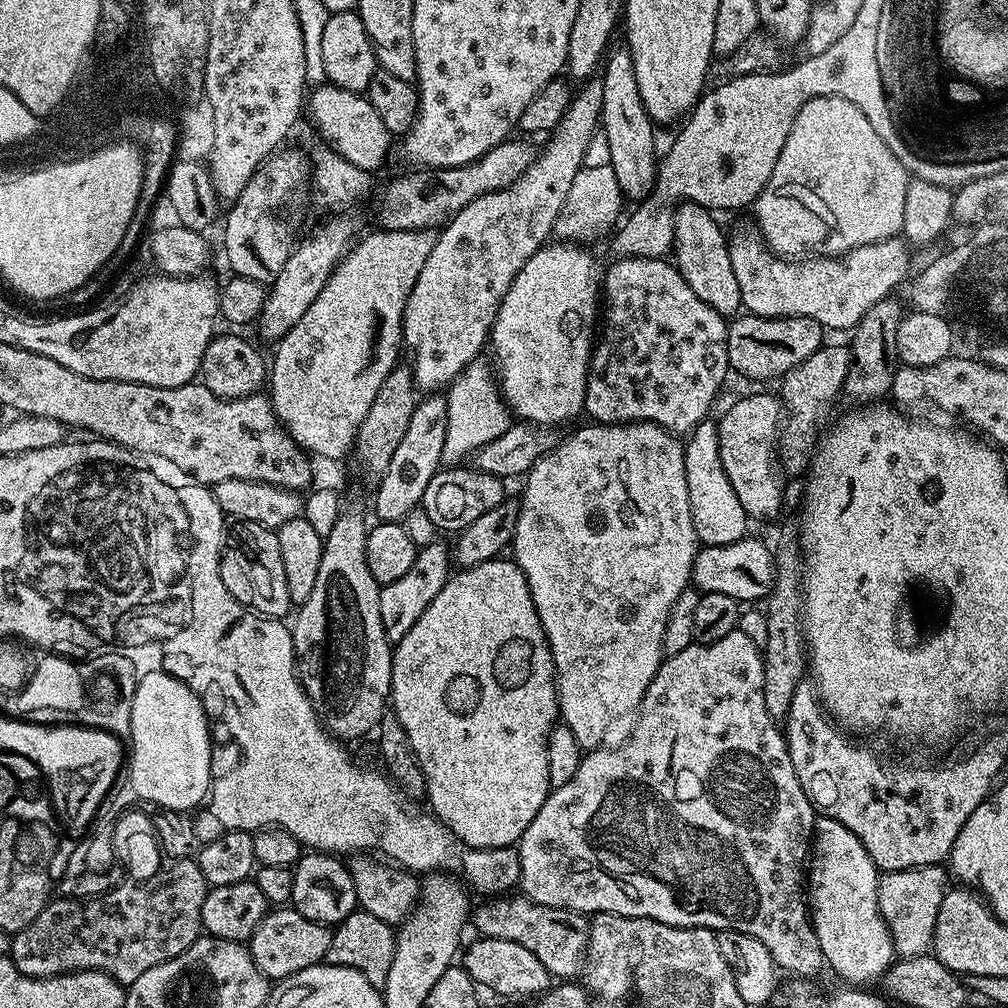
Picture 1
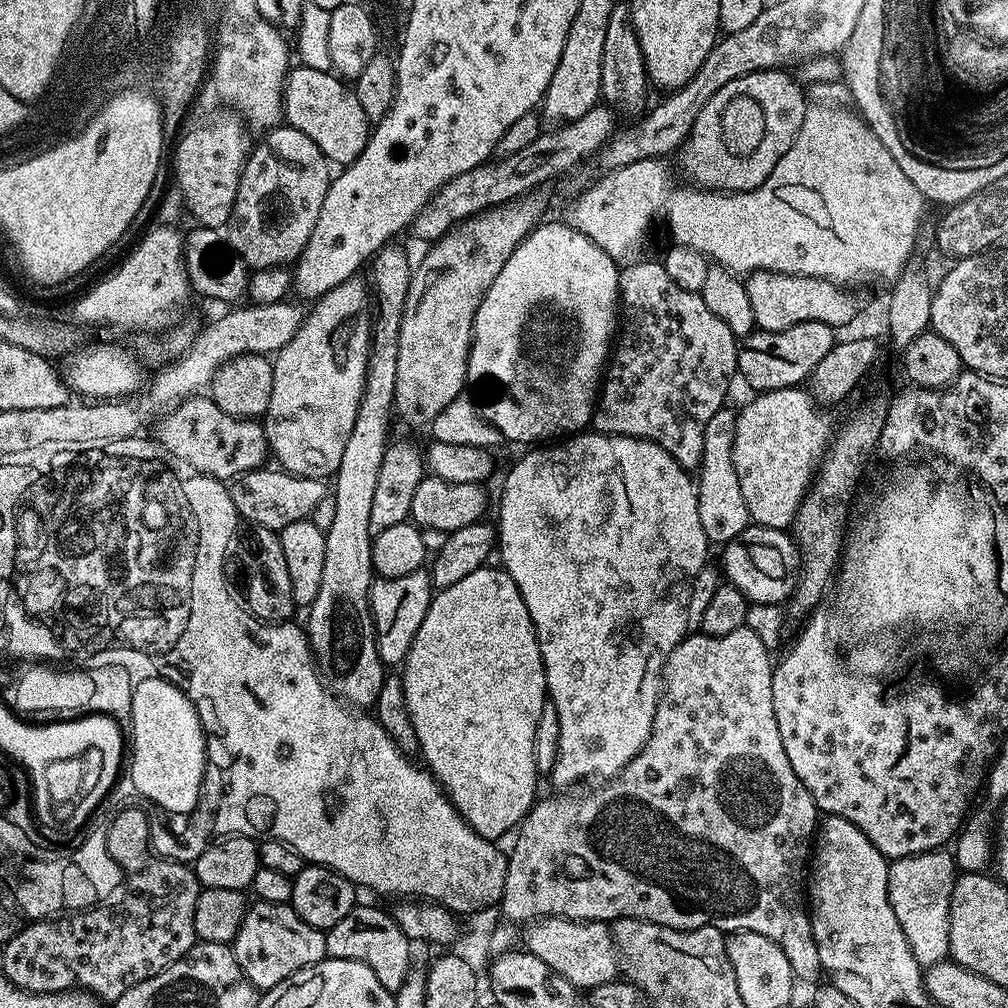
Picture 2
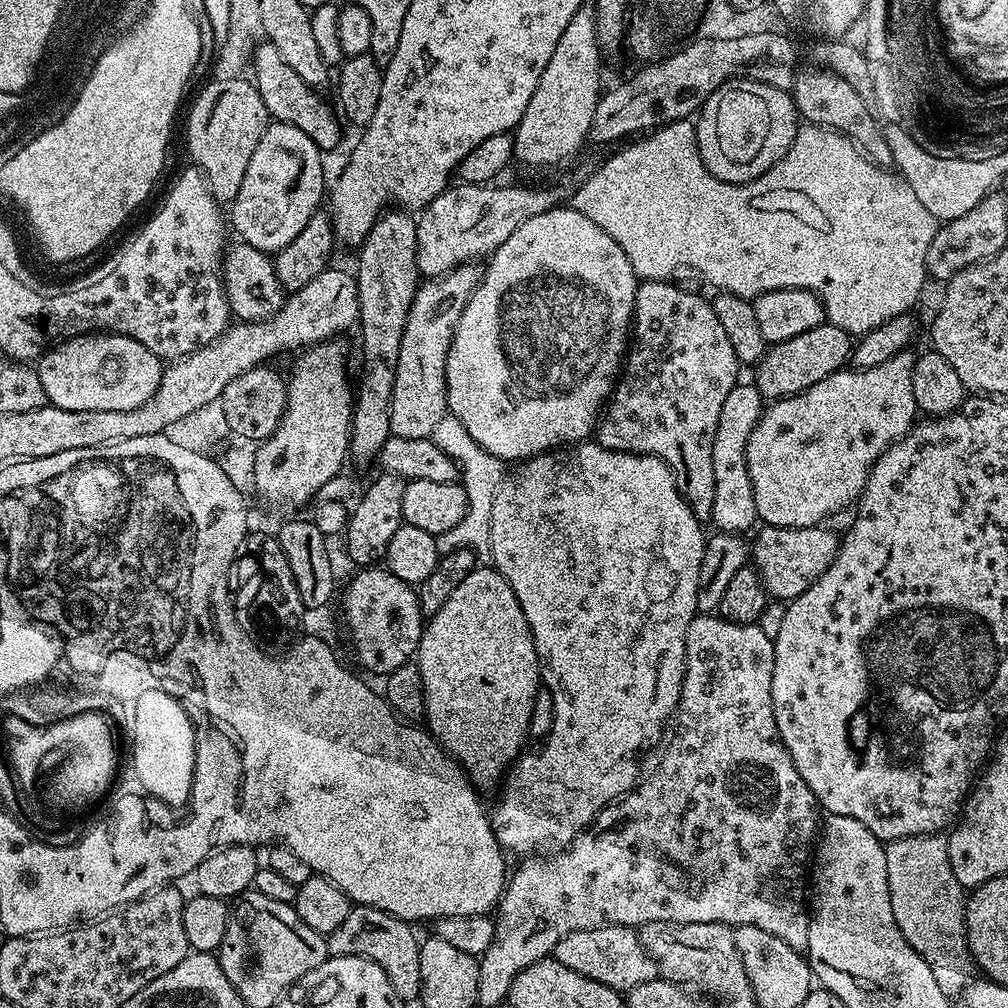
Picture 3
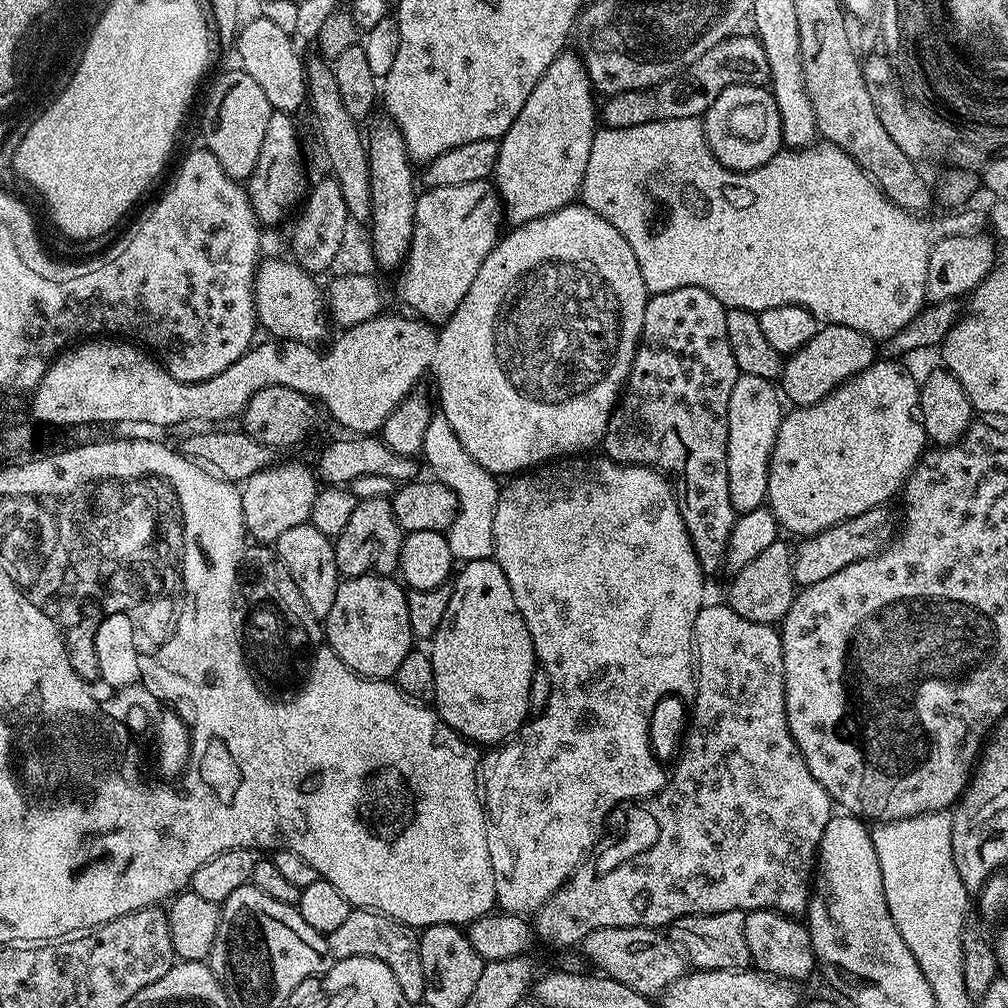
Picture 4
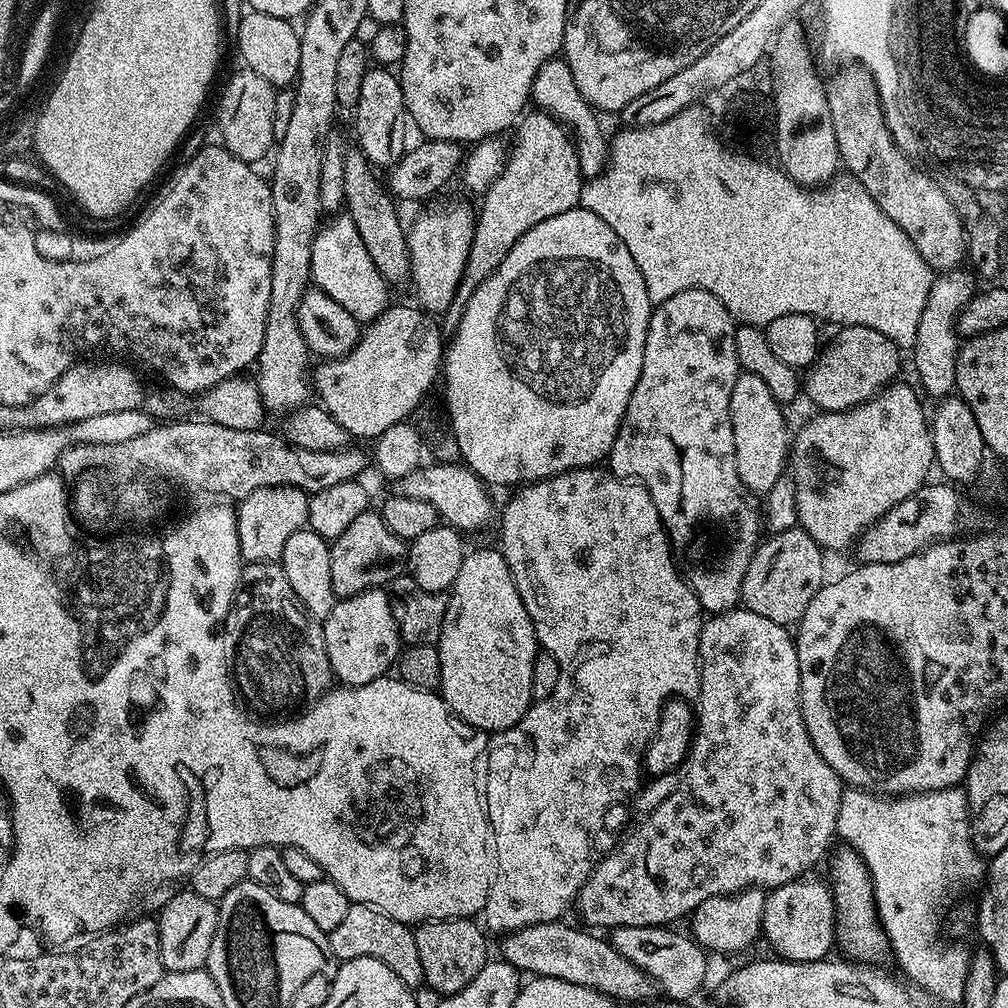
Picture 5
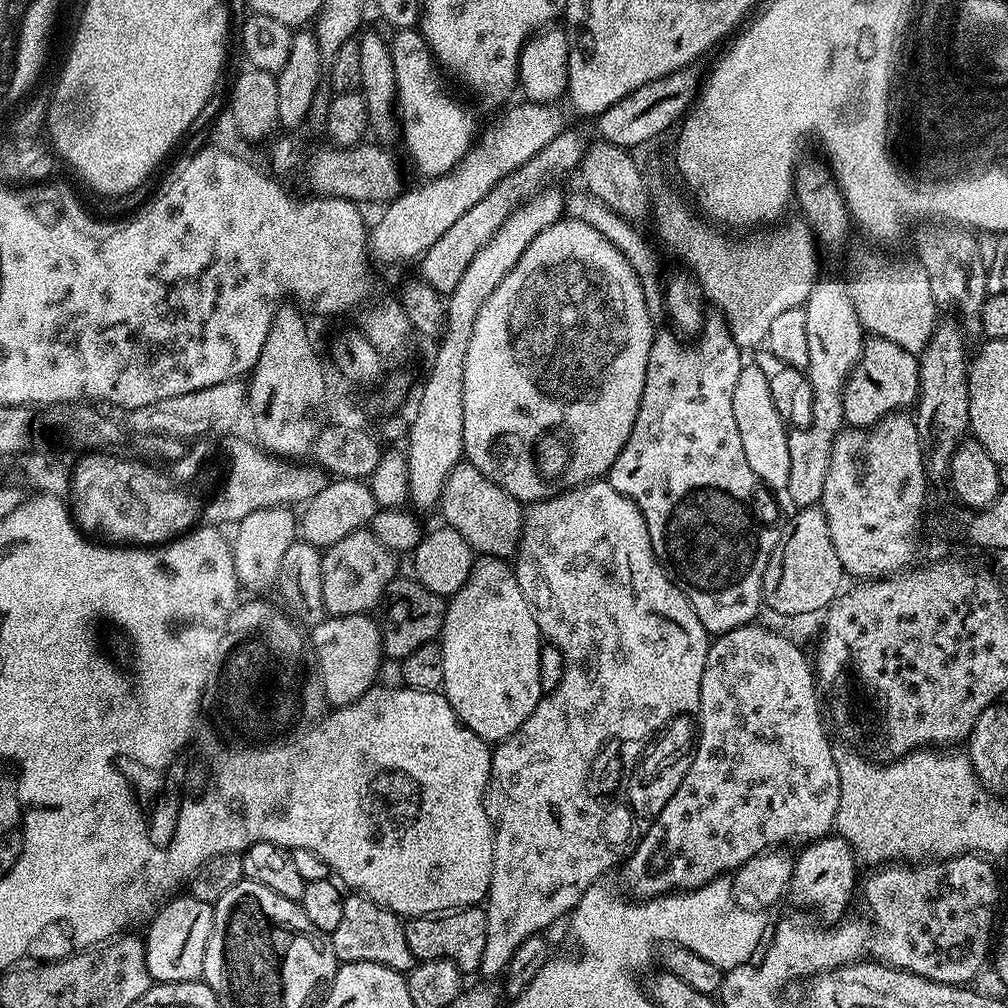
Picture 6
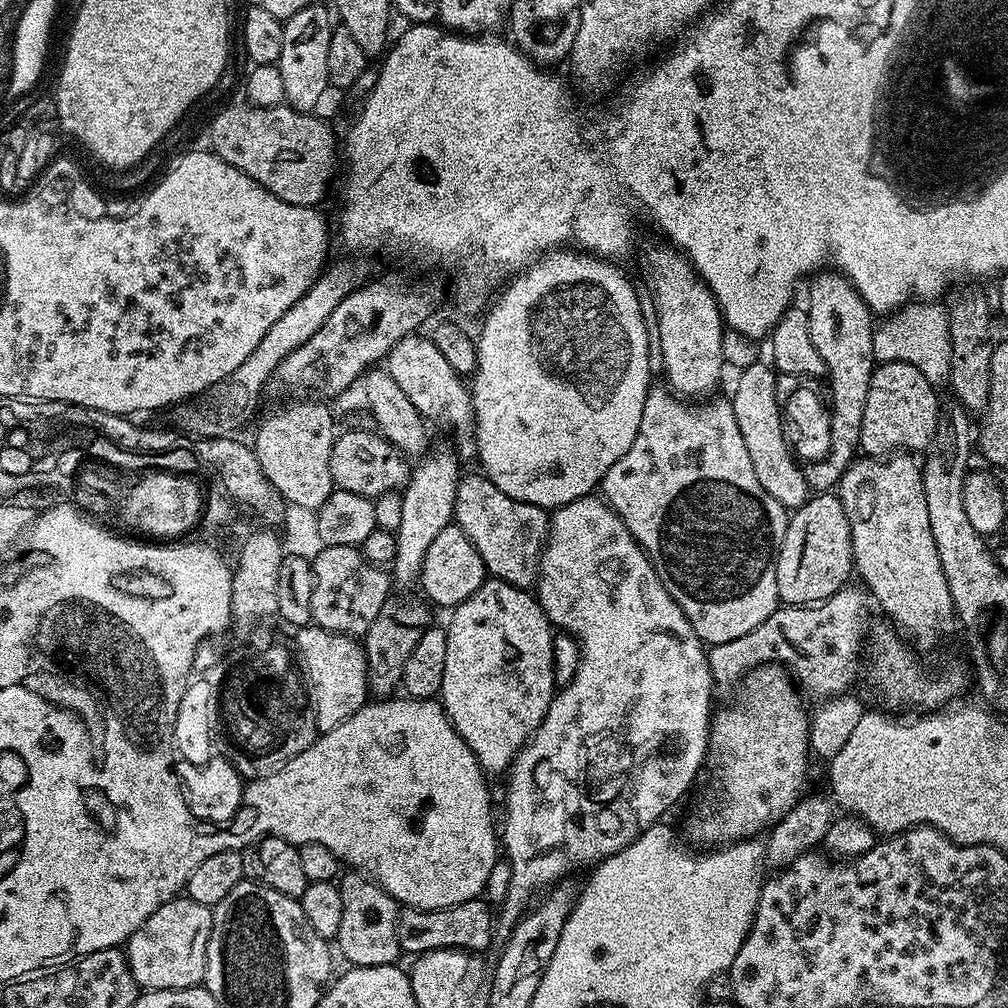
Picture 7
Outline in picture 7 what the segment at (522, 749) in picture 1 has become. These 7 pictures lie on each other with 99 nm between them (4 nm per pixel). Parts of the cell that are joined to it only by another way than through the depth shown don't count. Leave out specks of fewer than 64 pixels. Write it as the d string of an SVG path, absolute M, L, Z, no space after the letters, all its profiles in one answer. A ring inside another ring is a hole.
M495 578L485 579L484 584L478 586L478 590L474 590L474 594L470 594L470 598L466 598L466 602L462 602L458 607L451 609L449 616L452 617L449 618L448 624L446 623L448 634L446 638L446 670L442 673L439 699L443 703L444 712L452 719L452 725L458 730L458 734L466 742L466 746L470 746L470 750L476 755L476 760L485 773L507 773L509 766L512 765L512 759L520 753L520 747L528 743L532 733L538 730L542 718L546 718L546 710L558 691L554 678L554 650L552 649L554 625L549 622L548 615L542 610L539 600L531 591L516 588L512 584L507 584L504 580Z

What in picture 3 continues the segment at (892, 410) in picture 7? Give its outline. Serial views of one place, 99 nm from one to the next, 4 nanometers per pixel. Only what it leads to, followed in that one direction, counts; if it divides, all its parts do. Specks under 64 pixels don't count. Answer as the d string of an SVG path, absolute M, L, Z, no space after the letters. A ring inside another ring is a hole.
M827 322L814 326L814 330L806 330L806 334L798 334L798 338L778 342L765 351L764 357L760 359L760 363L755 365L754 368L754 372L756 372L756 377L754 377L756 389L768 402L780 400L783 396L793 396L799 392L805 392L810 386L814 386L814 382L822 382L822 378L841 371L849 363L853 347L853 337L846 330Z

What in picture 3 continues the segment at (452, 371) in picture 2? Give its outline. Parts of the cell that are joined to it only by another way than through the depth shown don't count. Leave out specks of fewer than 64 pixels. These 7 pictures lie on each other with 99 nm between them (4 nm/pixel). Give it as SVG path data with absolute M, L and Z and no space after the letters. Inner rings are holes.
M475 263L462 264L444 276L425 279L416 289L414 302L406 318L406 330L402 334L402 346L394 374L394 390L390 398L390 426L392 435L398 438L429 438L434 426L438 426L438 422L442 422L442 418L449 415L446 364L456 327L462 318L462 310L466 310L474 290L480 285L482 272L479 267L477 269L476 267Z

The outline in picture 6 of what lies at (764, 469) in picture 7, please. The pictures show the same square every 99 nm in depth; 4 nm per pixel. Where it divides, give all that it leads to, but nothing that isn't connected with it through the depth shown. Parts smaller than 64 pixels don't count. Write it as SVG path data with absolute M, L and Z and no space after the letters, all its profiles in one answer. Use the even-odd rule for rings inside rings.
M754 362L741 367L738 382L734 385L734 422L738 422L738 435L742 437L742 450L746 450L746 462L750 462L750 470L770 490L787 489L790 482L790 446L788 445L789 429L786 422L778 414L778 406L774 406L774 398L770 398L770 386L762 370Z

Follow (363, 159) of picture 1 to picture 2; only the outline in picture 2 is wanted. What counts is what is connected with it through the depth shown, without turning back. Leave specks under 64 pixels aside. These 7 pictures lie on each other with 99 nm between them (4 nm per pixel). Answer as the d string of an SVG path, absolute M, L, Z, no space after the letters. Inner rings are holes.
M303 66L293 67L288 73L288 79L284 81L284 120L291 127L302 130L302 134L306 134L306 138L310 138L310 142L322 150L329 162L340 164L336 166L347 166L355 162L366 146L370 131L370 121L366 118L366 110L362 110L362 102L358 102L355 91L343 83L347 84L332 72L310 70Z

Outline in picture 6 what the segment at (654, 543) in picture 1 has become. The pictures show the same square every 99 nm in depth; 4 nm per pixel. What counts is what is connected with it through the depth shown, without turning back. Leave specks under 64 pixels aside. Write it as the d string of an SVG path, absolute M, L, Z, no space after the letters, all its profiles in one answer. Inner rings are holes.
M607 479L590 480L586 484L579 484L577 488L567 488L548 500L535 501L525 511L524 525L520 531L520 544L516 547L514 557L514 571L516 581L526 598L526 602L532 607L534 618L540 627L541 637L547 643L553 644L564 656L564 673L562 682L547 694L541 695L538 706L534 706L534 714L522 722L522 726L514 734L510 734L505 740L499 741L492 748L492 776L488 779L488 791L486 804L490 809L494 835L492 837L492 881L488 887L486 897L486 947L482 950L482 962L480 963L479 975L484 978L496 978L505 971L512 963L512 956L526 942L526 938L539 936L551 926L555 920L560 920L569 915L573 908L578 906L582 894L591 884L597 883L600 876L607 868L616 864L615 847L602 846L598 838L597 824L599 823L599 809L584 792L584 772L586 762L589 761L591 752L595 751L597 741L605 736L644 736L656 725L662 728L676 716L687 716L695 713L700 707L700 691L702 690L702 670L706 666L706 654L710 643L710 634L698 622L698 614L694 614L694 606L678 590L678 586L669 576L664 573L664 567L660 559L654 554L650 534L646 530L646 518L642 518L642 510L626 494L618 494L614 486L608 484Z

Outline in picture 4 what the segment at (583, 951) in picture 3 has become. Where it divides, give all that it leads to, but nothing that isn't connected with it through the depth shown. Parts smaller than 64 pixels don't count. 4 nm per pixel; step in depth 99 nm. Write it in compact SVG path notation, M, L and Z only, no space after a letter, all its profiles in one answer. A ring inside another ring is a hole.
M603 928L602 930L594 930L590 934L586 934L586 938L582 942L583 948L585 958L596 967L593 969L599 970L611 980L617 980L630 986L630 990L638 990L638 994L649 998L659 997L660 993L665 992L670 986L670 982L674 982L686 971L684 953L668 939L663 931L655 928Z

